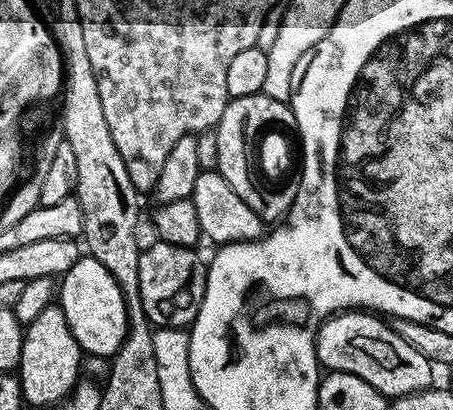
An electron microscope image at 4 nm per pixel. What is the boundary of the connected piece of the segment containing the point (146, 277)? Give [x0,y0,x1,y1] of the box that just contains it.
[139,239,207,330]

